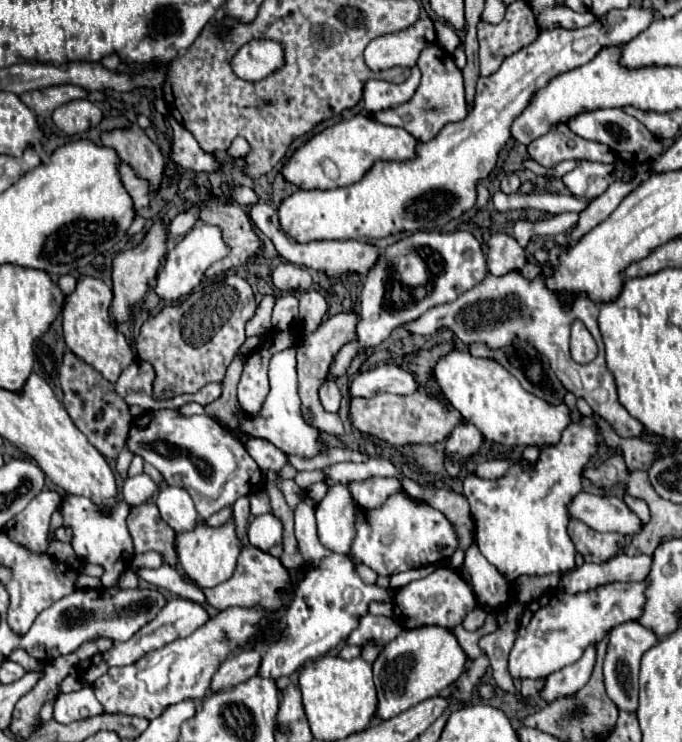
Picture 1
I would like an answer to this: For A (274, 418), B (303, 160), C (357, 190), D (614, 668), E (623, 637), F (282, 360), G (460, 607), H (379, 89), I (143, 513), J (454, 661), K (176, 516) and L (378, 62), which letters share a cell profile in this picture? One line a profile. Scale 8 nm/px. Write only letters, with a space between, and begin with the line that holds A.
A F
B
C
D E
G
H
I
J
K
L

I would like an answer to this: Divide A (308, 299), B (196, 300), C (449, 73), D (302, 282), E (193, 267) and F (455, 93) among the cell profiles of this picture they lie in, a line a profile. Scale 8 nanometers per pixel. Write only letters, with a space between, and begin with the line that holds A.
A
B
C F
D
E

